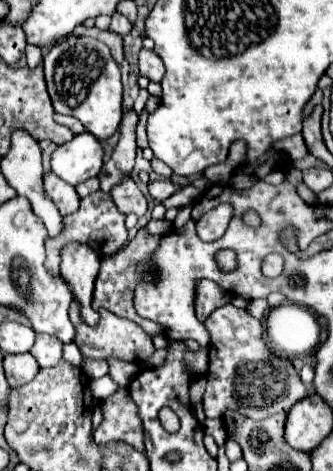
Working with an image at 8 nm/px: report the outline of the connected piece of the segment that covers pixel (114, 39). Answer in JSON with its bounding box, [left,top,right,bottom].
[74,24,124,64]

